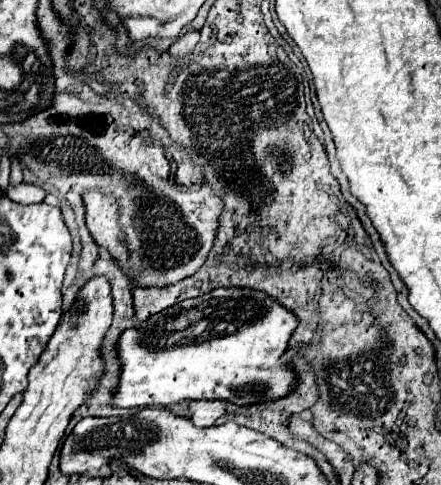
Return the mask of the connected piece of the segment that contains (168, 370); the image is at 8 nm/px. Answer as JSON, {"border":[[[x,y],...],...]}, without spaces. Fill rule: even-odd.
{"border":[[[219,287],[211,293],[205,293],[197,299],[187,299],[181,301],[157,315],[151,315],[143,327],[131,327],[125,329],[119,335],[117,341],[117,361],[121,365],[121,373],[119,373],[119,383],[111,395],[111,407],[113,409],[143,409],[149,405],[171,405],[171,403],[181,403],[181,401],[197,401],[197,399],[223,399],[235,405],[251,405],[251,403],[263,403],[263,401],[271,401],[271,399],[279,399],[283,395],[287,395],[295,383],[295,371],[291,371],[283,361],[281,355],[287,349],[287,341],[293,333],[293,327],[297,327],[297,319],[283,309],[281,305],[277,305],[273,299],[265,297],[265,293],[255,293],[253,289],[237,289],[237,287]]]}

